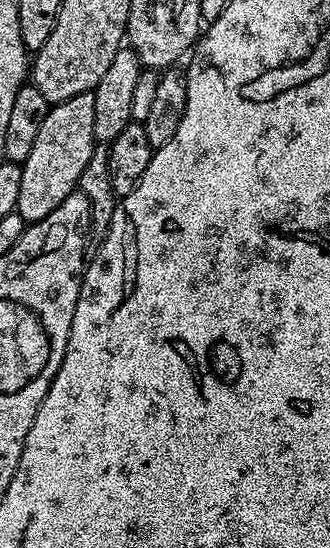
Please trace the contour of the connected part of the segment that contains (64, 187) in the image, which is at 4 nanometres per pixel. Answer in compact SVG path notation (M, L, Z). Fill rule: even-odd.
M82 92L82 96L70 96L70 100L62 100L55 103L49 109L46 120L42 120L42 128L38 131L38 137L34 139L34 148L30 156L22 164L22 184L18 191L18 204L16 213L22 216L26 224L31 224L50 216L66 196L70 196L80 185L82 168L90 164L90 156L98 145L94 136L94 96L92 92Z

